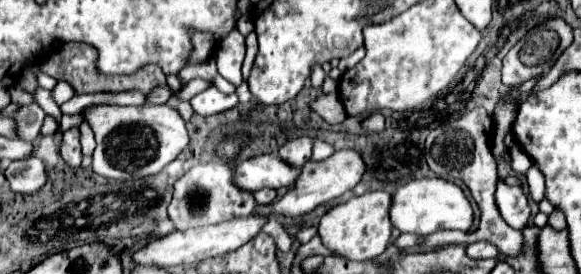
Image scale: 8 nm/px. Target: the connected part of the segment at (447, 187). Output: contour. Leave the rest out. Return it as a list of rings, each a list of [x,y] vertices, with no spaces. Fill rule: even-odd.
[[[432,177],[432,179],[414,179],[392,193],[392,207],[390,207],[390,221],[402,233],[416,233],[428,235],[438,229],[460,229],[468,231],[472,225],[472,207],[462,193],[462,189],[446,179]]]

